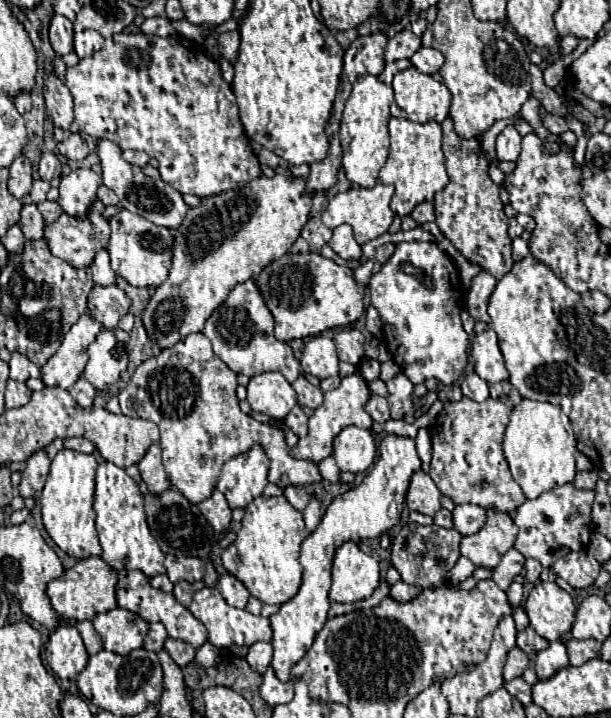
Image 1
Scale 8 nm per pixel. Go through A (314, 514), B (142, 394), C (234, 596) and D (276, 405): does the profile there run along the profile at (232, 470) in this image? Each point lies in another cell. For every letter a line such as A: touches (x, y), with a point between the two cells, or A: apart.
A: apart
B: touches (243, 452)
C: apart
D: apart

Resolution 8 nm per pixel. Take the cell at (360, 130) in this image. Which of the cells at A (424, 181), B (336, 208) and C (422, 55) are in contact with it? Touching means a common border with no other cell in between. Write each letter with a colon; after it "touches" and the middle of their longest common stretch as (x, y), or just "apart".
A: touches (388, 149)
B: touches (366, 187)
C: apart

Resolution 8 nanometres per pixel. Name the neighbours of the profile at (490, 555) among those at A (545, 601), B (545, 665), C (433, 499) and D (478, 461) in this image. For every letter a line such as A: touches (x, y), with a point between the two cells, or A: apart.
A: apart
B: apart
C: apart
D: touches (486, 520)

